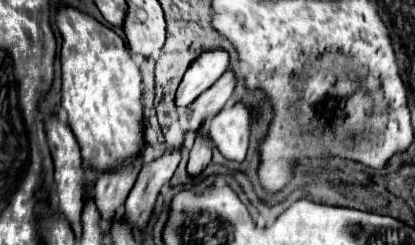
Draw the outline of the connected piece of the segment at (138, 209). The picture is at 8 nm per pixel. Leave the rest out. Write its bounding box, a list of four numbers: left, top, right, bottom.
[124,149,180,229]

